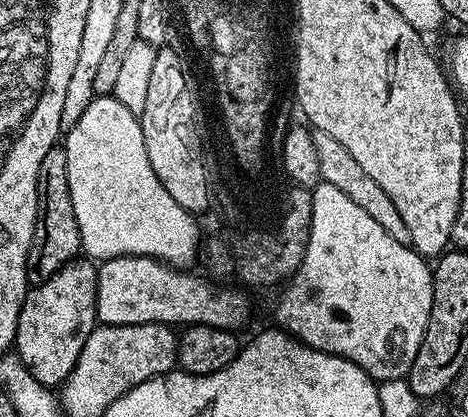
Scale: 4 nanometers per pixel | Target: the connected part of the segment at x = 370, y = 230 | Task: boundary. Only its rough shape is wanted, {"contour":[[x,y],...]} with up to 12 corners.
{"contour":[[320,181],[276,324],[406,377],[428,260]]}

